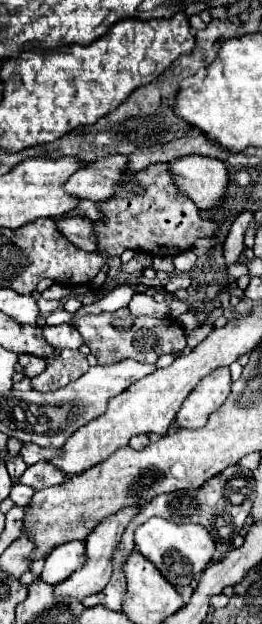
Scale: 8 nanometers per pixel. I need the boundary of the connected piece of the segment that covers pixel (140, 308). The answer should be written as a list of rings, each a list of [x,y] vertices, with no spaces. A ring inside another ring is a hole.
[[[134,295],[128,305],[130,315],[125,319],[114,319],[112,324],[118,328],[129,328],[140,315],[150,315],[150,317],[160,317],[160,319],[170,317],[170,309],[168,309],[170,299],[173,298],[166,295],[166,299],[158,303],[150,295]]]

